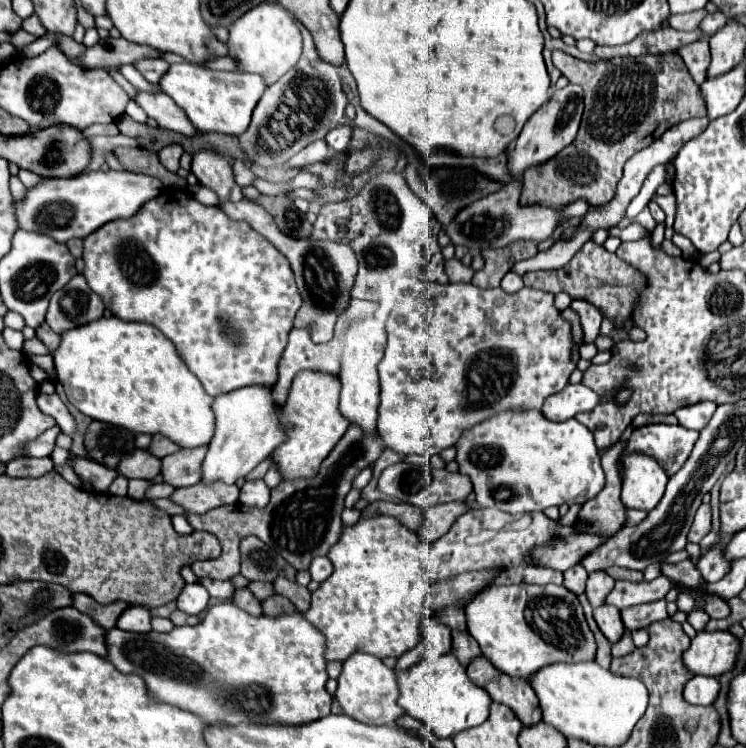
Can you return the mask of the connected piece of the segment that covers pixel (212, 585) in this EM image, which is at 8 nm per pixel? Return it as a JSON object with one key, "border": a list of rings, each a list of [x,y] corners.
{"border":[[[200,578],[200,582],[206,586],[206,590],[210,592],[210,596],[214,596],[214,598],[222,598],[222,600],[230,600],[230,598],[232,598],[232,590],[234,590],[234,586],[232,586],[228,580]]]}

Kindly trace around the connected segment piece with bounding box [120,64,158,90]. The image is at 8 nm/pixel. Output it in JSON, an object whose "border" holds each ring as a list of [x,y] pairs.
{"border":[[[124,64],[120,66],[120,72],[124,74],[124,78],[134,86],[134,88],[140,88],[140,90],[158,90],[158,84],[150,84],[144,80],[144,76],[132,66],[132,64]]]}

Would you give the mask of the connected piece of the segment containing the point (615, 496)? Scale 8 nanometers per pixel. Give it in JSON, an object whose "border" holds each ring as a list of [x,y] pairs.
{"border":[[[624,442],[612,446],[604,456],[602,456],[602,468],[606,474],[606,484],[604,488],[592,498],[588,500],[578,518],[582,522],[586,522],[590,528],[588,532],[598,532],[598,534],[614,534],[622,528],[624,518],[626,518],[626,508],[620,502],[620,486],[622,480],[618,476],[618,468],[616,468],[616,460],[620,456],[620,452],[624,450]]]}

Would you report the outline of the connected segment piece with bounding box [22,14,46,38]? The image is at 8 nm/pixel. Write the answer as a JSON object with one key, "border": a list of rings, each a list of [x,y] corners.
{"border":[[[32,14],[32,16],[28,16],[26,20],[24,20],[24,24],[22,24],[22,28],[26,30],[26,32],[30,32],[30,34],[34,34],[34,36],[44,36],[46,34],[46,28],[42,26],[42,22],[38,20],[38,16],[36,14]]]}

